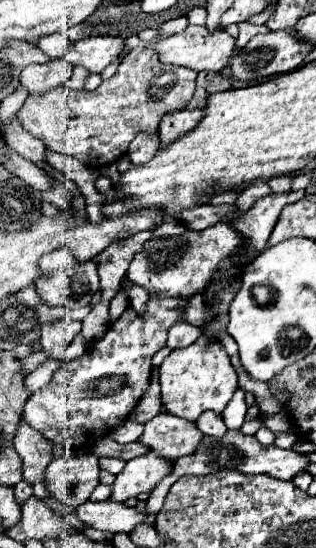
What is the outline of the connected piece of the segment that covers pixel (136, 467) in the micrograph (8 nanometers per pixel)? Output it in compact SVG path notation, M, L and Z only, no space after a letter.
M147 453L145 457L133 459L125 465L125 469L117 475L113 483L111 501L123 503L129 497L137 497L141 493L151 493L155 485L171 473L169 463L155 453Z

